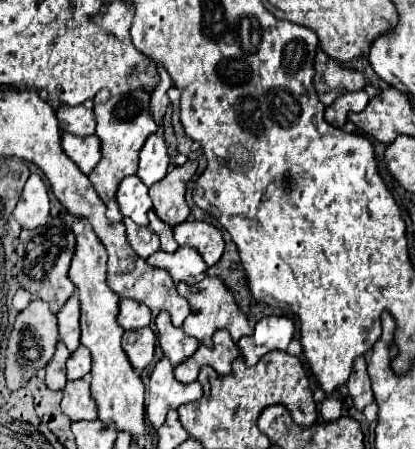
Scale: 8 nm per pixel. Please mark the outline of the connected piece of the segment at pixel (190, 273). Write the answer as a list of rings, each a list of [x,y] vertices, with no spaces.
[[[180,246],[172,254],[158,250],[152,256],[148,256],[146,262],[154,268],[166,270],[174,282],[186,282],[188,286],[196,284],[200,278],[204,278],[204,272],[208,270],[206,262],[190,246]]]

